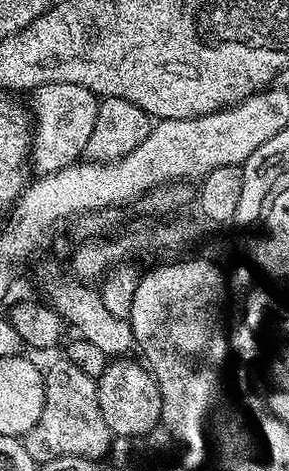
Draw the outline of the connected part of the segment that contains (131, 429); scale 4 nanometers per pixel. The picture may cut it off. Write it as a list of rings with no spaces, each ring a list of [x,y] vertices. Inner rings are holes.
[[[112,359],[105,364],[102,375],[96,383],[98,387],[98,407],[102,407],[102,419],[106,419],[106,427],[110,427],[110,431],[117,438],[143,439],[160,422],[162,395],[156,378],[152,376],[151,372],[141,362],[140,366],[138,362],[128,360],[132,359]]]

